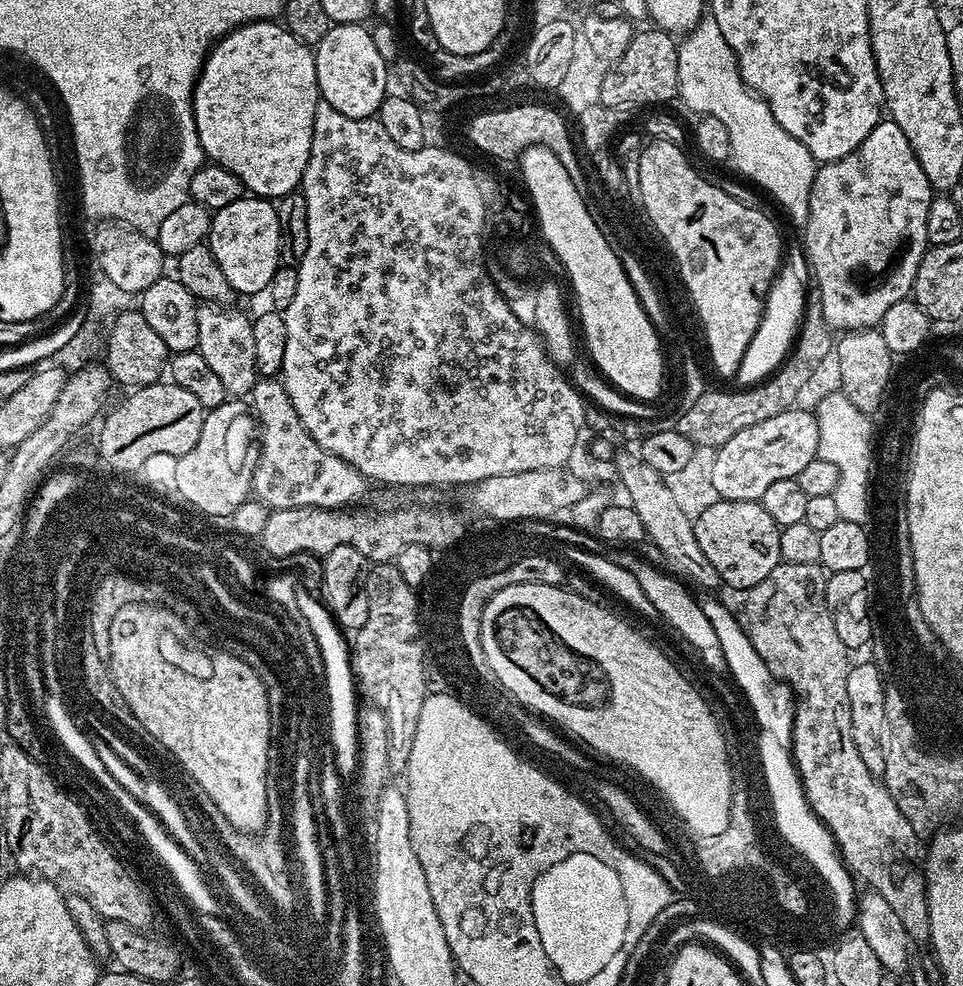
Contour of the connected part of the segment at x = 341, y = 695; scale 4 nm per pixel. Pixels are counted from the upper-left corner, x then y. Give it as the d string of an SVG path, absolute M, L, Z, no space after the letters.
M307 590L297 591L296 610L305 619L306 626L313 632L320 647L322 662L325 668L326 708L336 708L336 743L340 752L352 752L352 702L358 698L358 688L354 683L350 644L336 619L328 612L324 601Z

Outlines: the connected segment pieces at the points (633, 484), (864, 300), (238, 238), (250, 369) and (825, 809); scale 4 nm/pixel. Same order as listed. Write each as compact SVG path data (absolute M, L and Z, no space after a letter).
M613 443L604 448L604 462L610 461L617 474L622 478L622 486L629 498L629 505L642 519L645 535L652 540L659 552L668 560L667 569L676 578L689 585L714 588L721 585L720 575L714 566L711 566L709 559L702 553L698 546L697 536L693 532L693 519L689 518L682 508L678 506L672 491L656 470L642 462L639 453L628 450L614 450Z
M891 118L881 119L870 134L846 158L821 163L812 180L808 211L804 220L802 251L816 279L818 303L828 327L841 333L875 329L894 302L909 299L915 275L929 247L926 234L927 210L934 197L906 134Z
M251 194L245 195L238 202L232 202L230 206L225 208L215 209L212 218L212 229L208 231L208 239L206 241L208 249L214 254L214 258L218 262L218 266L222 266L222 274L226 274L226 282L230 282L233 293L240 294L240 292L245 292L246 295L252 296L255 292L263 293L267 289L270 278L274 278L277 268L281 267L280 263L280 231L278 230L278 214L276 213L276 204L273 203L271 199L261 198L258 196L253 196Z
M204 306L198 311L198 342L200 343L198 351L202 354L202 358L206 358L206 363L208 363L211 368L214 369L214 374L218 374L219 381L222 382L222 386L228 391L228 396L234 398L234 396L244 396L247 397L253 386L256 385L258 379L258 373L256 370L256 359L254 358L254 334L252 333L252 320L249 317L244 317L238 312L228 312L232 310L225 310L220 306Z
M781 562L778 566L774 566L774 570L770 570L770 574L766 574L766 578L762 578L762 582L758 582L754 587L747 589L744 600L744 609L739 609L738 619L744 627L746 638L750 638L750 642L754 646L754 650L758 650L758 654L762 658L762 662L766 662L766 666L772 671L773 676L781 683L788 685L792 692L792 697L795 700L795 712L793 714L793 734L792 734L792 759L795 761L795 766L800 775L800 781L803 784L804 796L808 800L808 805L815 813L815 816L832 832L833 838L836 840L836 846L843 859L844 864L859 879L864 879L871 891L877 892L886 898L887 905L898 914L899 921L902 926L908 925L908 932L912 932L912 936L919 937L920 940L924 936L930 939L930 916L928 914L928 899L926 892L921 891L920 879L916 879L914 875L907 872L898 874L898 844L907 846L915 836L917 836L912 824L902 814L902 810L898 810L898 806L894 802L894 798L890 798L888 789L877 777L872 776L870 770L866 768L862 758L859 756L858 743L852 737L852 727L850 726L850 698L846 694L846 678L850 667L850 649L844 645L842 638L838 638L838 634L834 630L834 618L830 618L830 610L826 602L826 572L819 564L801 564L795 562Z

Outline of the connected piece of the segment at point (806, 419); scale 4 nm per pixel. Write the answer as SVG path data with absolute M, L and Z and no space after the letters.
M793 406L766 422L754 422L746 430L738 430L730 442L717 448L713 462L713 482L721 500L760 501L766 494L766 486L782 478L794 480L811 460L817 459L819 428L811 411Z

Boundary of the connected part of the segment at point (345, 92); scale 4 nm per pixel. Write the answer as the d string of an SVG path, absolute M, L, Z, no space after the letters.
M332 24L314 51L321 101L346 118L375 117L389 91L390 64L378 54L371 31L361 24Z

